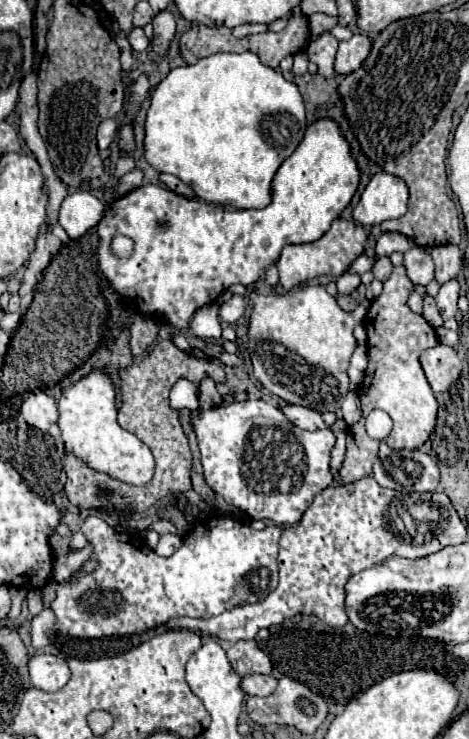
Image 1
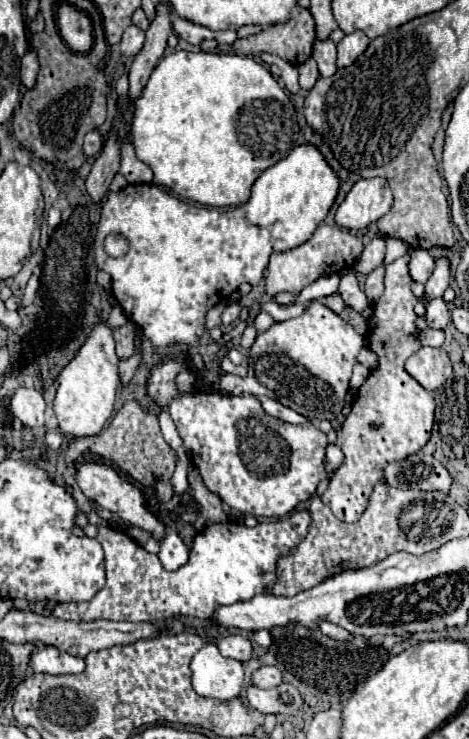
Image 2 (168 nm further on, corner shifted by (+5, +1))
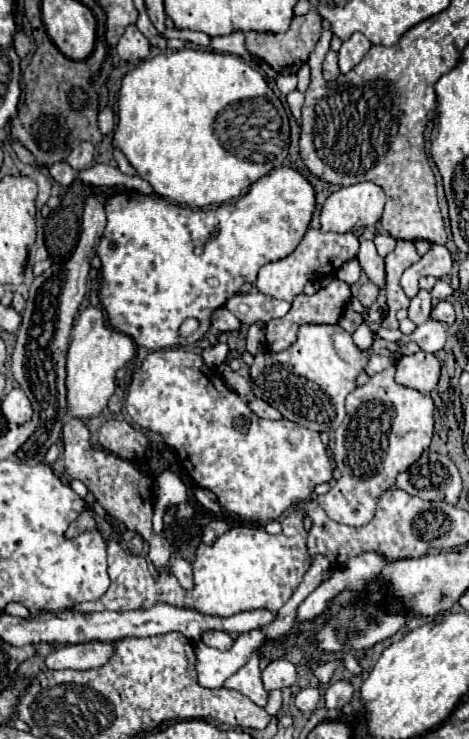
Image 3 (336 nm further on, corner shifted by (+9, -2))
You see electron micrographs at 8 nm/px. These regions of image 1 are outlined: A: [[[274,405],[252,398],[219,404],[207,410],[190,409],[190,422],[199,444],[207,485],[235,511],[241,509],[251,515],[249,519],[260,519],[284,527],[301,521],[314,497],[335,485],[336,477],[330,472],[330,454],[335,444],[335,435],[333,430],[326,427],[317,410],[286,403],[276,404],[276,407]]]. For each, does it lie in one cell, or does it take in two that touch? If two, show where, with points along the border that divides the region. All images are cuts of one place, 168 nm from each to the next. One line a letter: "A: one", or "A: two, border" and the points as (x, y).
A: two, border (279, 405), (279, 411), (300, 428), (307, 430), (326, 428)

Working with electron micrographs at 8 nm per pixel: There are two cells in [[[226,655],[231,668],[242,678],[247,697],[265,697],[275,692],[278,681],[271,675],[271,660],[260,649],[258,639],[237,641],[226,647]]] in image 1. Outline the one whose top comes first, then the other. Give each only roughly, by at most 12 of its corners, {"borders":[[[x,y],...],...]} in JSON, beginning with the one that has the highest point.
{"borders":[[[258,639],[226,647],[231,668],[241,678],[270,675],[271,660]],[[260,673],[242,677],[246,696],[265,697],[275,692],[278,681]]]}

